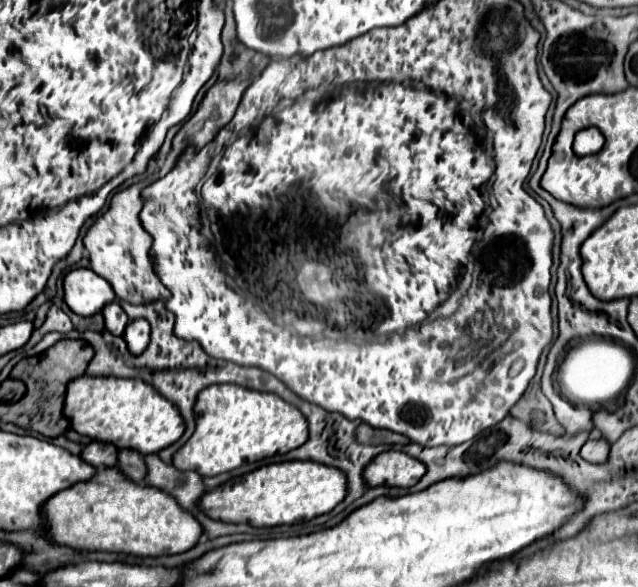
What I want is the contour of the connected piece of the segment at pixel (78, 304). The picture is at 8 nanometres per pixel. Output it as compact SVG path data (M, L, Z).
M76 268L64 278L64 300L78 316L92 316L114 298L114 288L90 268Z

